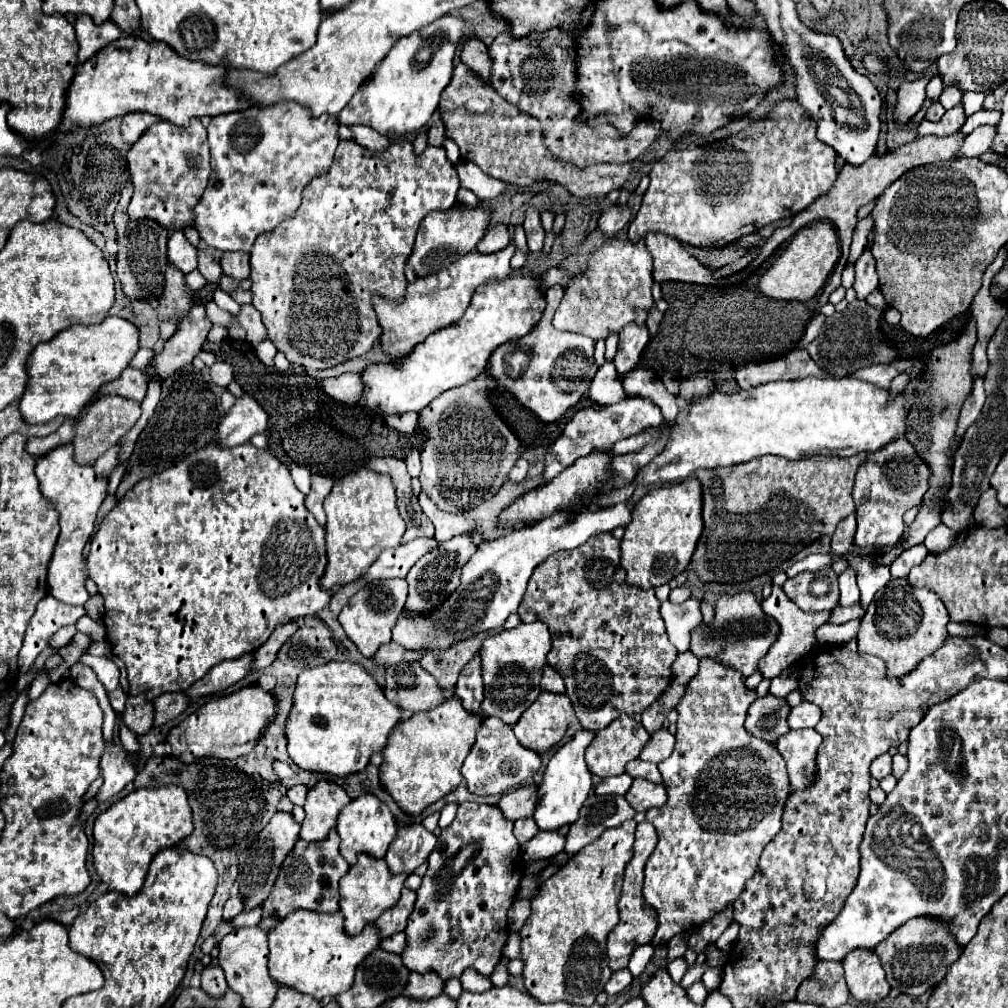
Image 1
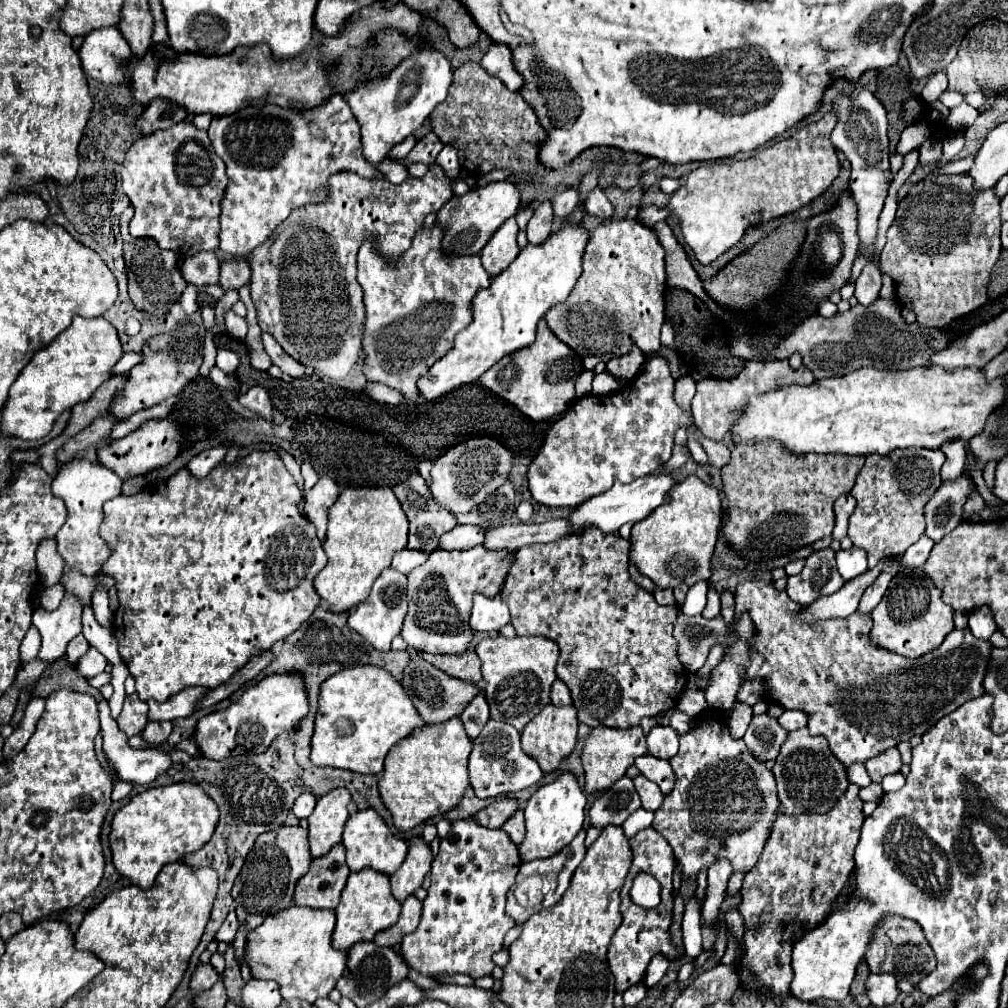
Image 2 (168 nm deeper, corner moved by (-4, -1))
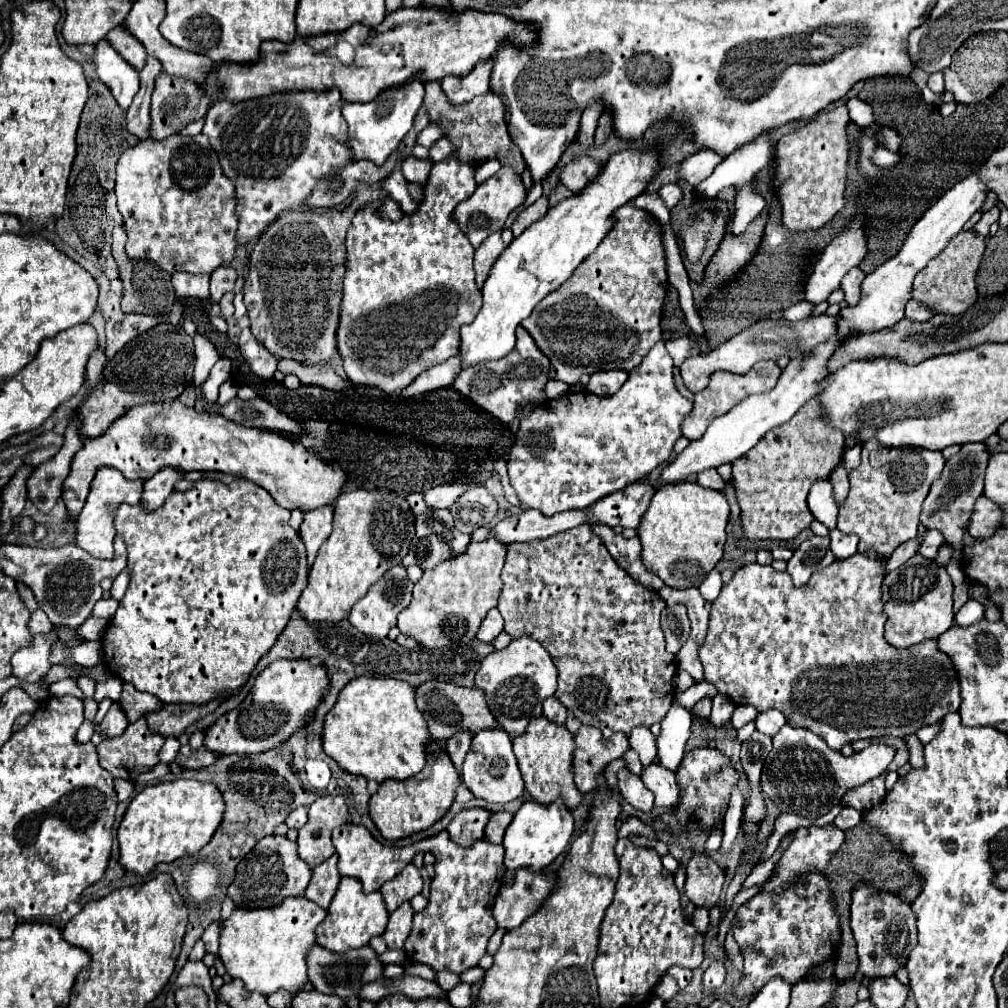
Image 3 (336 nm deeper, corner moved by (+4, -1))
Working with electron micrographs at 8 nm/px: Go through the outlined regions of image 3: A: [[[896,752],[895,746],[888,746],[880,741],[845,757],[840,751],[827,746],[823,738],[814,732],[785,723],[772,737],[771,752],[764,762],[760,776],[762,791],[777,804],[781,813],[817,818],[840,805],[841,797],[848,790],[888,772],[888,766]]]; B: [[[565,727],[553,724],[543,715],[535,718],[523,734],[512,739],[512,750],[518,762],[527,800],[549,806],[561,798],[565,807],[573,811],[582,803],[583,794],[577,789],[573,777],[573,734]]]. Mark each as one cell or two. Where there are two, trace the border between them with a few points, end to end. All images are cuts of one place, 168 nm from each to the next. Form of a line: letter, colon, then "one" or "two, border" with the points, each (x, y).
A: one
B: one

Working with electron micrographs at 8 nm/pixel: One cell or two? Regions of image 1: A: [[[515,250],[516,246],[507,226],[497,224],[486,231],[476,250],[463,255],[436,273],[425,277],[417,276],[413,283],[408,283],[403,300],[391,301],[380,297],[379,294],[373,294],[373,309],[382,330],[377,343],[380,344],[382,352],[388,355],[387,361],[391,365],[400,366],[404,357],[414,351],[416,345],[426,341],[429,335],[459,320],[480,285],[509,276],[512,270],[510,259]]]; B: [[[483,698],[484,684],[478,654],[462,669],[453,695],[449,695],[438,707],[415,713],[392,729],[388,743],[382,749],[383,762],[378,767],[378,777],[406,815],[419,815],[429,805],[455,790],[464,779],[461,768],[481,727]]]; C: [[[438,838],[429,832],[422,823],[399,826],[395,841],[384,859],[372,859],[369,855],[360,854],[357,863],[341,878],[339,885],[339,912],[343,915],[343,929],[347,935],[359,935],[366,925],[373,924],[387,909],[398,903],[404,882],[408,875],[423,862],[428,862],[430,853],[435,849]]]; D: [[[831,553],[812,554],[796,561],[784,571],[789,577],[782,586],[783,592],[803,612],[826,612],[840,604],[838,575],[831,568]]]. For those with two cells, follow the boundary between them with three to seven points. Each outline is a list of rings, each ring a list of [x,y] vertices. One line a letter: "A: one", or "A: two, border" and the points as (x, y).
A: two, border (512, 242), (495, 252), (482, 253), (475, 250)
B: two, border (453, 696), (459, 700), (467, 711), (480, 713)
C: two, border (384, 859), (387, 867), (393, 874), (402, 873), (406, 876)
D: two, border (830, 566), (823, 566), (816, 570), (803, 570), (789, 578)

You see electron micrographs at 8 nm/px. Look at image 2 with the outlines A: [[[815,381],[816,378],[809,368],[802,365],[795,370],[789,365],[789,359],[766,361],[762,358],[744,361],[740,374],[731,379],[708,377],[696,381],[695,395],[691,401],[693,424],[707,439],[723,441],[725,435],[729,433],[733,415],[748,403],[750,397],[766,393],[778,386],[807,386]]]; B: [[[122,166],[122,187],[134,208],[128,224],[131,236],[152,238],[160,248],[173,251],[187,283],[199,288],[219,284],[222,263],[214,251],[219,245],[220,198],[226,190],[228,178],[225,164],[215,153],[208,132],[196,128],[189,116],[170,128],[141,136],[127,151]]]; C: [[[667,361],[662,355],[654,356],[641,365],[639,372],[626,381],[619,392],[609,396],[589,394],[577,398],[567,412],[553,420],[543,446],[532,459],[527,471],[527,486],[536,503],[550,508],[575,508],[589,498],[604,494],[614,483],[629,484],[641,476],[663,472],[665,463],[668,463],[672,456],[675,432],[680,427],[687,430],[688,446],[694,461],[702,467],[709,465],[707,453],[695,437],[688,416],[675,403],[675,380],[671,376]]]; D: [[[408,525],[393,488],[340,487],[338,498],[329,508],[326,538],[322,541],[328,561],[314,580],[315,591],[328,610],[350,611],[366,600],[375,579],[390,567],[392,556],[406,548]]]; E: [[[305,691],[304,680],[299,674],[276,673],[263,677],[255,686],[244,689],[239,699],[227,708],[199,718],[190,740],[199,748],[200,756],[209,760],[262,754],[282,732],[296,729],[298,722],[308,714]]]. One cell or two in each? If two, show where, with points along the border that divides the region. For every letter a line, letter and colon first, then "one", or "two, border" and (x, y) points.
A: one
B: two, border (213, 251), (203, 249), (189, 255), (180, 262)
C: one
D: one
E: one

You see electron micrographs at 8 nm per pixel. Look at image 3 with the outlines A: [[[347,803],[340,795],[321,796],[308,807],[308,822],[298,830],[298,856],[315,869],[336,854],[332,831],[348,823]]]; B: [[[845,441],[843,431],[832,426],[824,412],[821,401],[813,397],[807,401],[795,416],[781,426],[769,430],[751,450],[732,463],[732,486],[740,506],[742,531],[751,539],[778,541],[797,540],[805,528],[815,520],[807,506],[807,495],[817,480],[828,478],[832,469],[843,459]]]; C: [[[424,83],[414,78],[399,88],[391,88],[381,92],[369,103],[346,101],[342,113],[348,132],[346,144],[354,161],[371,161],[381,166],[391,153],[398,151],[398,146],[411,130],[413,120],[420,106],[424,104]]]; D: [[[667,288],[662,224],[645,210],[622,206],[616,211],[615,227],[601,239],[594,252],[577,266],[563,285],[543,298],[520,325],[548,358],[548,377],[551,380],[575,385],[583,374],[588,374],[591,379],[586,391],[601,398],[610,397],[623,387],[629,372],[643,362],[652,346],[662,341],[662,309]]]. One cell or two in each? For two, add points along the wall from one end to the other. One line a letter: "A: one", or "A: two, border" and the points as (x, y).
A: one
B: one
C: one
D: two, border (628, 373), (624, 369), (611, 369), (602, 370), (590, 375)

